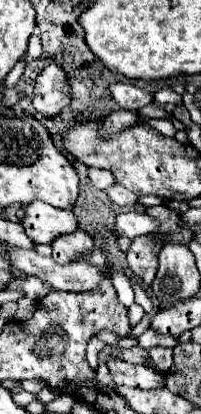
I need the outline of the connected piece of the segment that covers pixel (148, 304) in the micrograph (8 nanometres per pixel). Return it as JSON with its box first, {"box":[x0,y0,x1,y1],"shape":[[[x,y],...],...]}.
{"box":[131,282,153,312],"shape":[[[131,282],[131,286],[133,286],[133,290],[135,290],[135,302],[137,302],[145,312],[151,312],[151,310],[153,310],[153,302],[149,300],[149,296],[147,296],[145,290],[141,288],[141,284]]]}

